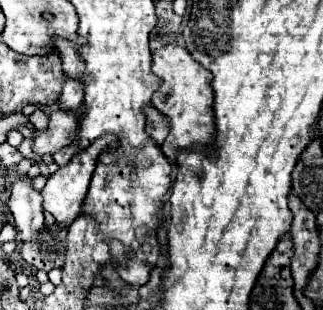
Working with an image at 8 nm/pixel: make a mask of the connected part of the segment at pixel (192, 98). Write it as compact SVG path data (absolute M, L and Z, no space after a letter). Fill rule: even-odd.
M164 43L154 51L152 71L162 79L162 87L158 93L154 93L152 103L160 113L170 117L170 133L160 149L174 163L174 149L186 149L186 145L190 147L194 143L210 143L214 133L214 93L210 85L212 73L194 61L190 53L178 43Z

